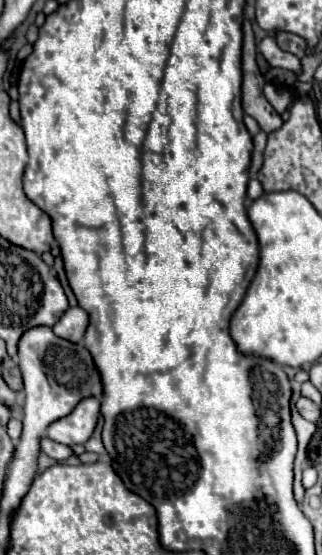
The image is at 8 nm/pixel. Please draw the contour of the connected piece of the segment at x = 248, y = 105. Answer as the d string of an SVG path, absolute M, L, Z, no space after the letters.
M243 20L243 110L245 114L253 116L263 132L273 132L281 128L283 120L275 112L275 108L263 96L265 78L261 76L257 62L255 62L255 38L251 30L251 22Z

